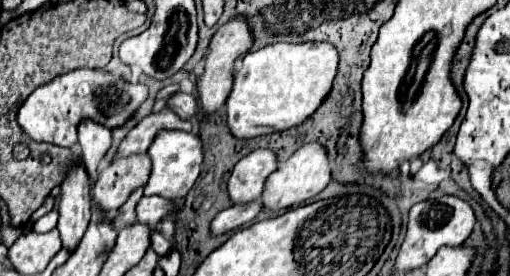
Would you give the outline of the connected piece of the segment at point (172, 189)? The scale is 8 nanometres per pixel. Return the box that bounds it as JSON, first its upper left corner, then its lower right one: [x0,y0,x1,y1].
[145,129,203,199]

